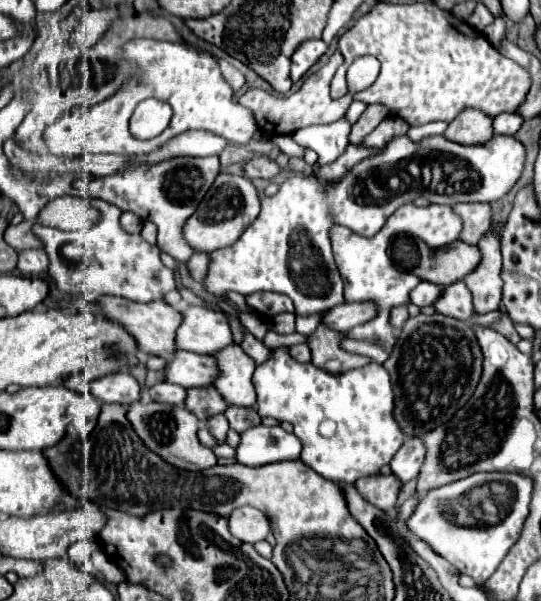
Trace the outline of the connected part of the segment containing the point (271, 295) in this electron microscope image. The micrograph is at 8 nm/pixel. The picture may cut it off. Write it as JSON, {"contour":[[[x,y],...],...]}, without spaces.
{"contour":[[[256,292],[256,294],[248,294],[244,298],[246,298],[246,304],[252,308],[252,312],[258,314],[264,322],[272,320],[276,314],[294,312],[292,300],[278,292]]]}

